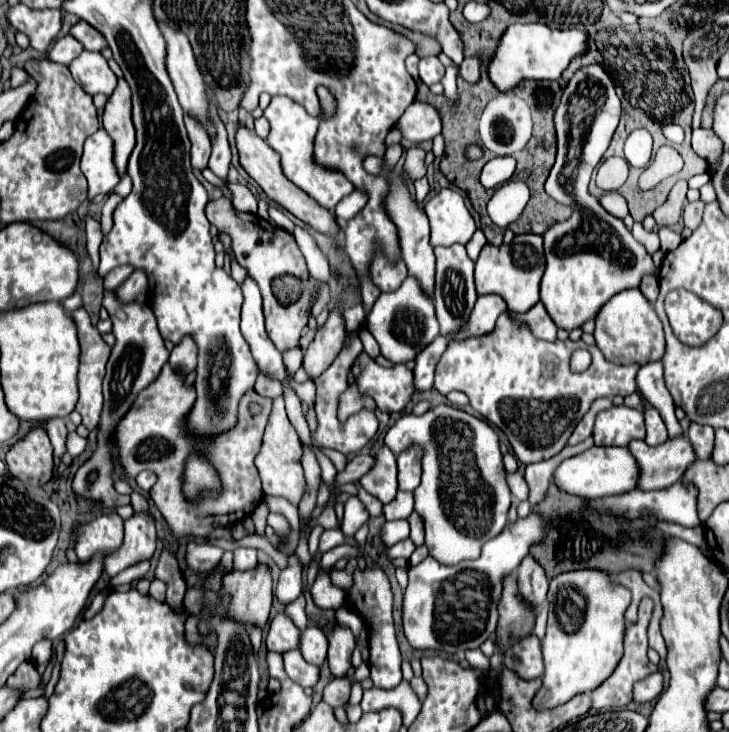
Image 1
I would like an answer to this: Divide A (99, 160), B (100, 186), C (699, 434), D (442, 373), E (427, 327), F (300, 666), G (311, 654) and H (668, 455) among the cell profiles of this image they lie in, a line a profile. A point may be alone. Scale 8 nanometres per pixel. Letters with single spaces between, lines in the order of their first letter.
A B
C
D
E
F
G
H

